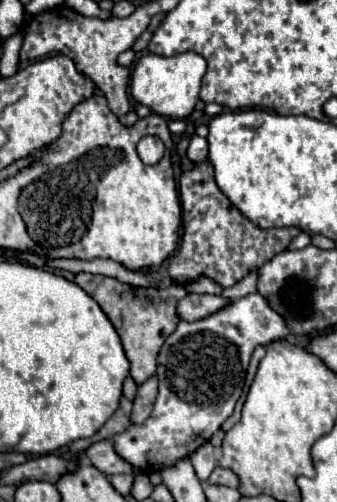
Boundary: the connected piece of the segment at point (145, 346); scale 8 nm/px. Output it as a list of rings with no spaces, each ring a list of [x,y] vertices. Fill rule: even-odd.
[[[77,273],[75,283],[83,287],[105,311],[105,315],[111,319],[113,327],[117,329],[123,349],[127,353],[127,359],[131,363],[131,377],[141,385],[147,381],[155,369],[157,369],[157,353],[165,339],[175,331],[177,323],[181,321],[177,313],[177,303],[187,295],[181,285],[171,285],[167,289],[155,289],[155,287],[133,287],[127,283],[121,283],[113,277],[105,275],[91,275],[91,273]]]

